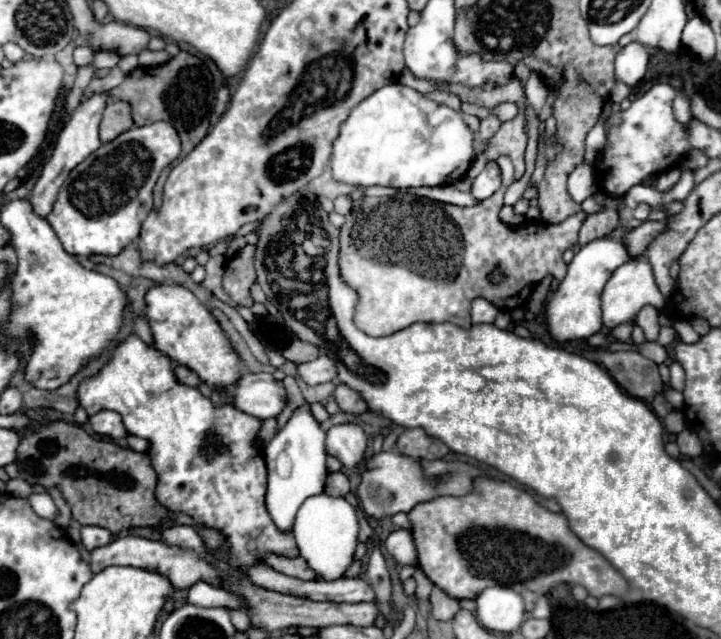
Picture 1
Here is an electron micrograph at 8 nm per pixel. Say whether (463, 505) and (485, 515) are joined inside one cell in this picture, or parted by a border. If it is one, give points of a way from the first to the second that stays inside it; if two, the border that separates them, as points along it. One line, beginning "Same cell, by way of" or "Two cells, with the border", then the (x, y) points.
Same cell, by way of (474, 515)

